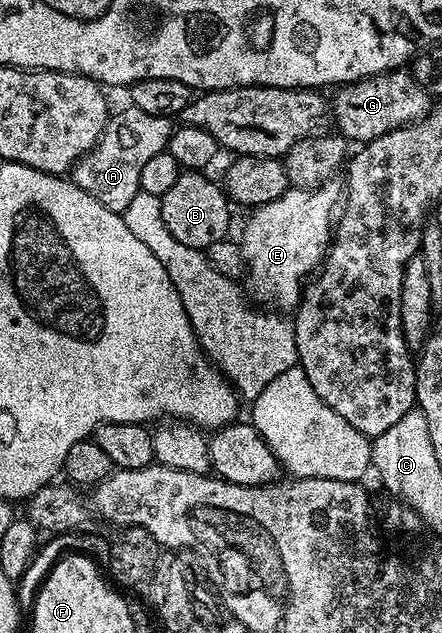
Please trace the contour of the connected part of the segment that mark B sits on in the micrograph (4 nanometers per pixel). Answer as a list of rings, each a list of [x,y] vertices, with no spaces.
[[[185,171],[167,189],[167,193],[160,196],[164,224],[171,231],[176,240],[184,245],[207,249],[215,245],[215,241],[226,238],[229,231],[229,207],[231,200],[222,184],[208,179],[201,171]]]

